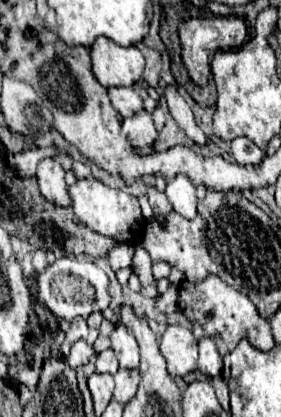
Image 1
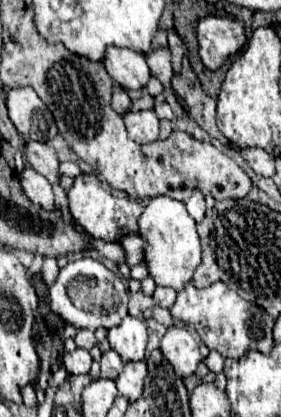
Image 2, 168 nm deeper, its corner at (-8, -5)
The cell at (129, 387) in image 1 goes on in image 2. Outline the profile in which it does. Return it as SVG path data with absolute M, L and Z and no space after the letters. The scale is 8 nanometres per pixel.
M136 361L136 363L126 363L124 371L116 379L118 393L124 395L128 401L136 401L142 395L142 383L146 377L146 363Z

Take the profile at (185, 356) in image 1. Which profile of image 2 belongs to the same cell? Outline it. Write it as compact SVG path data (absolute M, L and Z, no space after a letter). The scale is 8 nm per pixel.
M170 327L160 339L160 351L164 359L174 367L174 373L182 379L192 375L202 361L198 343L186 331L186 327Z

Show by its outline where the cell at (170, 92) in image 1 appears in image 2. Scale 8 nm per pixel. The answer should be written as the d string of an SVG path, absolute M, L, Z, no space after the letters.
M158 47L154 51L150 51L146 55L146 63L152 71L154 77L158 77L162 81L164 87L170 85L170 79L172 79L172 65L170 65L170 49L168 47Z

